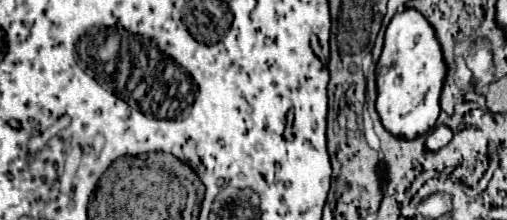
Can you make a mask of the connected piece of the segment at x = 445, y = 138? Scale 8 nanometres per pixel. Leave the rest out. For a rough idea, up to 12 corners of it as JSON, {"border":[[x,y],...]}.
{"border":[[438,126],[426,138],[428,150],[438,150],[452,140],[448,126]]}

